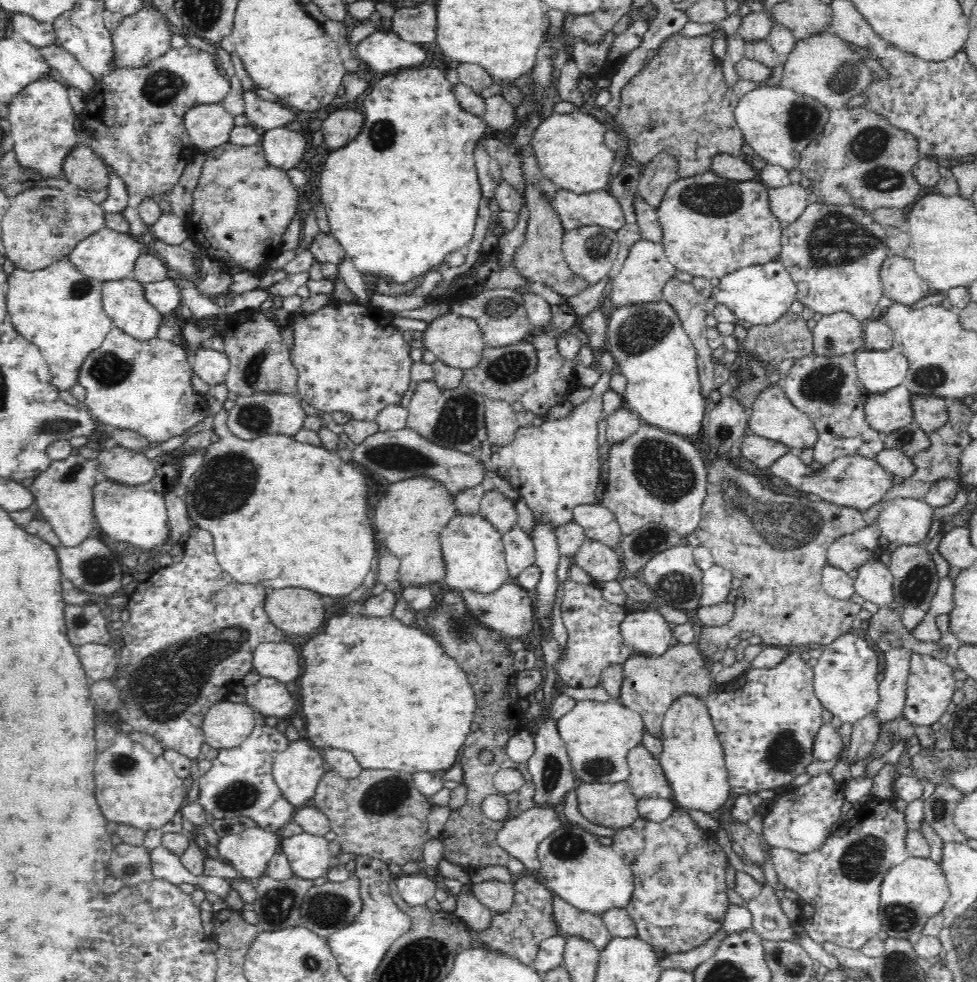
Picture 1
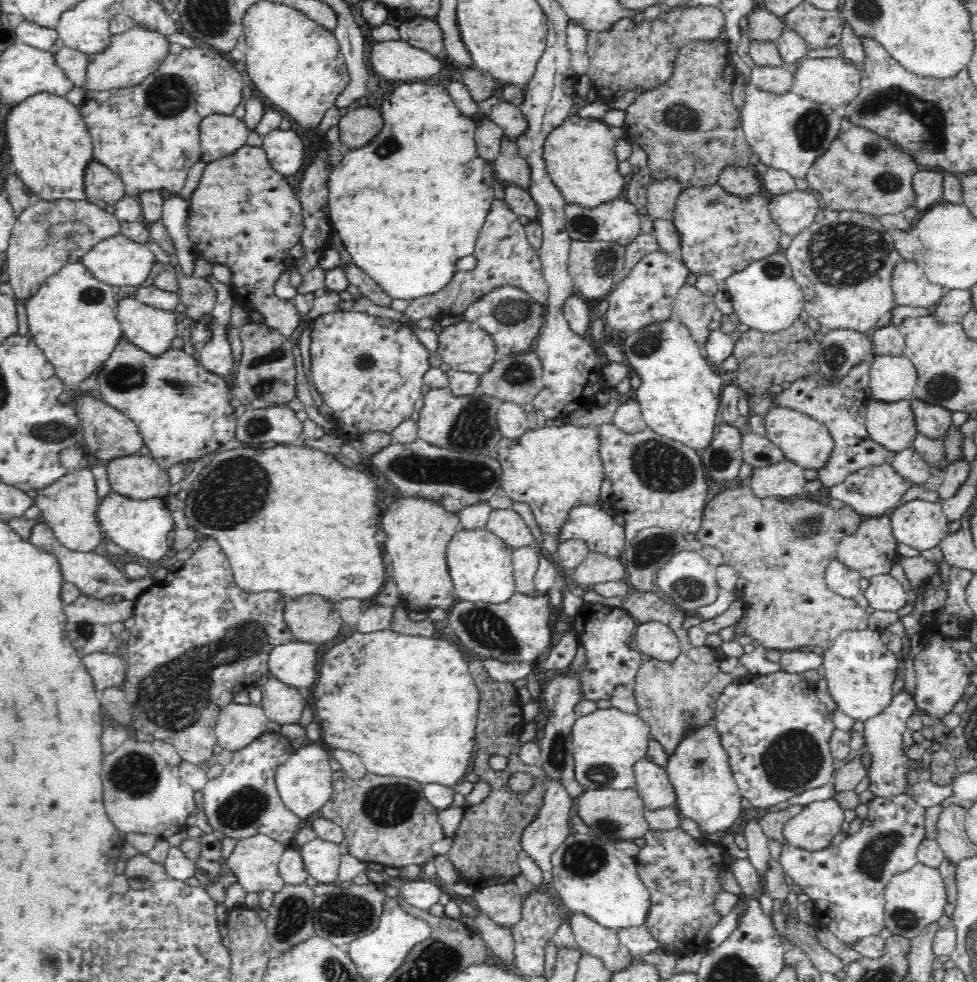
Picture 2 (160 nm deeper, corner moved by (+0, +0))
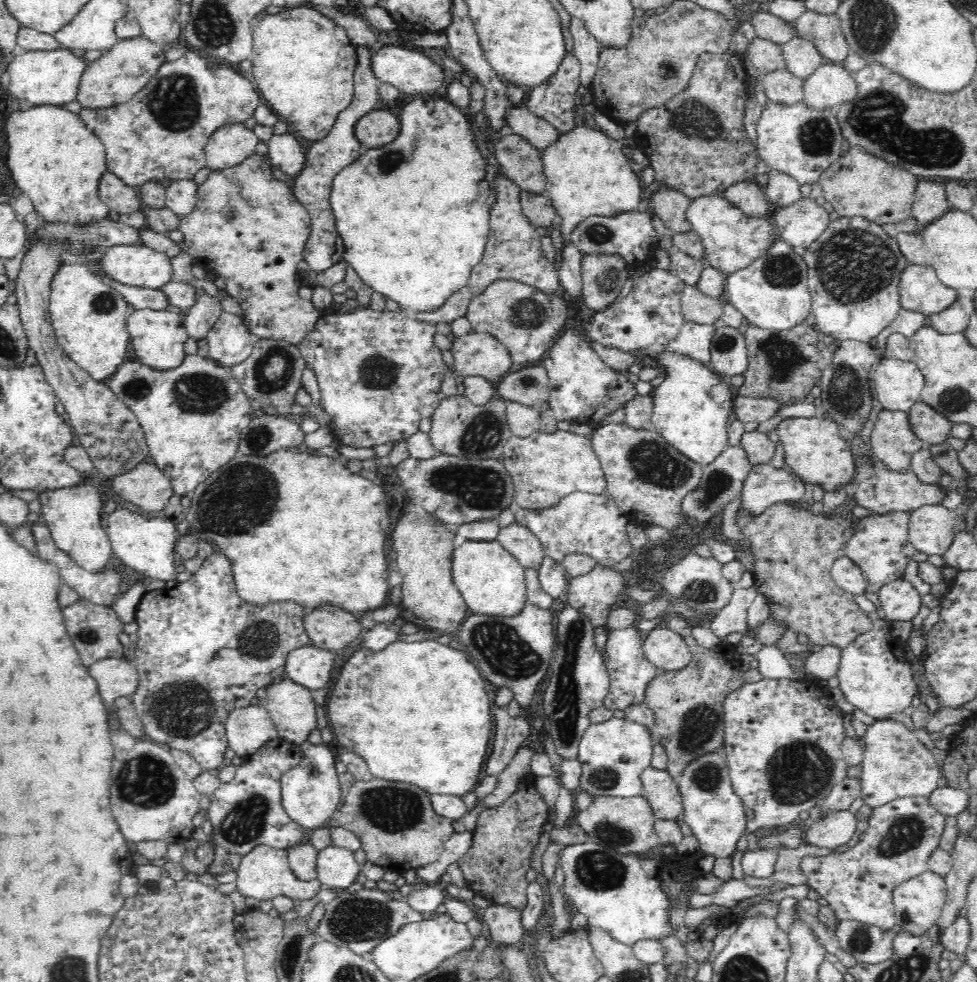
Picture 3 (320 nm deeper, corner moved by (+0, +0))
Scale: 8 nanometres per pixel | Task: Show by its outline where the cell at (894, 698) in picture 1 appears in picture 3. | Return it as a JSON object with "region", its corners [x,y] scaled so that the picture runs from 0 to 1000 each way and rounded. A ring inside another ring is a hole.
{"region":[[[898,732],[887,739],[883,749],[886,760],[883,760],[882,786],[880,790],[881,812],[886,820],[901,821],[905,818],[928,811],[949,812],[960,802],[964,791],[964,782],[958,778],[953,763],[950,763],[931,744],[925,735]]]}

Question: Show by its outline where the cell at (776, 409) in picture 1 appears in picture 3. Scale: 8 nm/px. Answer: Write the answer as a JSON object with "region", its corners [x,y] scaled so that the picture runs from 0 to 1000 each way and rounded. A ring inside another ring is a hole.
{"region":[[[811,424],[797,430],[793,439],[802,458],[805,473],[819,484],[828,497],[831,493],[840,493],[845,499],[855,498],[869,490],[874,480],[871,458],[856,429],[850,426]]]}

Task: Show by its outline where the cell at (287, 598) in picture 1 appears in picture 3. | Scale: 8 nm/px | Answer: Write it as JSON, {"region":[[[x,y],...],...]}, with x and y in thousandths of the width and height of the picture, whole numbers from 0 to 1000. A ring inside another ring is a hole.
{"region":[[[328,615],[312,621],[310,638],[322,659],[350,664],[371,642],[362,625],[338,615]]]}

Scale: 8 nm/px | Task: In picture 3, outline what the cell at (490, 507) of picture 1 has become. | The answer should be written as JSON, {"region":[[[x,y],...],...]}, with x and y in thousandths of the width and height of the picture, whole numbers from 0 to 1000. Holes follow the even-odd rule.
{"region":[[[530,531],[514,536],[508,550],[520,560],[535,578],[553,578],[557,560],[553,550],[538,536]]]}

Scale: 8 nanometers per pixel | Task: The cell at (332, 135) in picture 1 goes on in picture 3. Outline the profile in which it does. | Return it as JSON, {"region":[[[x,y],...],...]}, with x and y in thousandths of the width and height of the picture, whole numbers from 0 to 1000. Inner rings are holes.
{"region":[[[381,112],[373,116],[362,128],[362,141],[371,152],[382,152],[398,146],[409,130],[407,120],[396,112]]]}

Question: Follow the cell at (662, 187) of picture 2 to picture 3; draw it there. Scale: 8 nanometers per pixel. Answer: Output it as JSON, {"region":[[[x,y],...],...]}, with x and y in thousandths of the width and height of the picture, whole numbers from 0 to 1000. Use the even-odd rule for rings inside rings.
{"region":[[[677,192],[667,198],[668,217],[672,219],[681,230],[692,236],[706,235],[705,226],[701,221],[702,211],[707,203],[694,193]]]}

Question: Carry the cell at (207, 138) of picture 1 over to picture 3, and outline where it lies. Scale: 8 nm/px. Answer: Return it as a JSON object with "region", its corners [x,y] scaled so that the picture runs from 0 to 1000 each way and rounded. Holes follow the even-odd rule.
{"region":[[[234,125],[223,128],[211,144],[210,169],[227,173],[243,168],[262,154],[265,141],[250,125]]]}

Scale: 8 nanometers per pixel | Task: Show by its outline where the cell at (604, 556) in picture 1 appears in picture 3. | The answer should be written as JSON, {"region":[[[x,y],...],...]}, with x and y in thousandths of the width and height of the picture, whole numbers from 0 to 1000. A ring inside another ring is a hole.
{"region":[[[611,573],[604,582],[582,589],[579,613],[598,625],[607,637],[620,636],[625,617],[634,611],[638,585],[628,577]]]}

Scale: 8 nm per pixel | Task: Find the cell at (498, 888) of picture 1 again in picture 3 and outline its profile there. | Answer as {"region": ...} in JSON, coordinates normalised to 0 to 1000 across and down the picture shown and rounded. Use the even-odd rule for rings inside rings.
{"region":[[[522,918],[517,920],[502,920],[493,927],[493,939],[496,949],[508,961],[530,961],[535,962],[538,953],[534,941],[533,927],[524,923]]]}

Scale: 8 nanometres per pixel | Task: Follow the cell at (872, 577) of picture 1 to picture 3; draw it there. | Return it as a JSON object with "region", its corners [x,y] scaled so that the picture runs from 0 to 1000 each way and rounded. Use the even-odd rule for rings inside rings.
{"region":[[[924,589],[905,594],[898,605],[901,619],[911,633],[916,631],[933,633],[945,617],[942,605]]]}

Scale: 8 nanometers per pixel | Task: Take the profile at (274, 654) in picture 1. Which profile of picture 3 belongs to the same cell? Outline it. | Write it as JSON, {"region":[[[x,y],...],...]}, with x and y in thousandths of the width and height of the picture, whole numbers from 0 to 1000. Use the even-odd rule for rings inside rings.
{"region":[[[319,656],[300,660],[292,669],[292,688],[317,703],[334,701],[347,674],[347,665]]]}

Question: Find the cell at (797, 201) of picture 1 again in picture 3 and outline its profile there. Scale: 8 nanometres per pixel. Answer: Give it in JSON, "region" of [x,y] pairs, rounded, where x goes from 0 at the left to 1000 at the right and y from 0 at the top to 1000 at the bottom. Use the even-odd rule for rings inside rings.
{"region":[[[819,202],[792,216],[790,226],[796,232],[798,243],[809,251],[824,253],[839,240],[847,228],[849,217],[829,202]]]}

